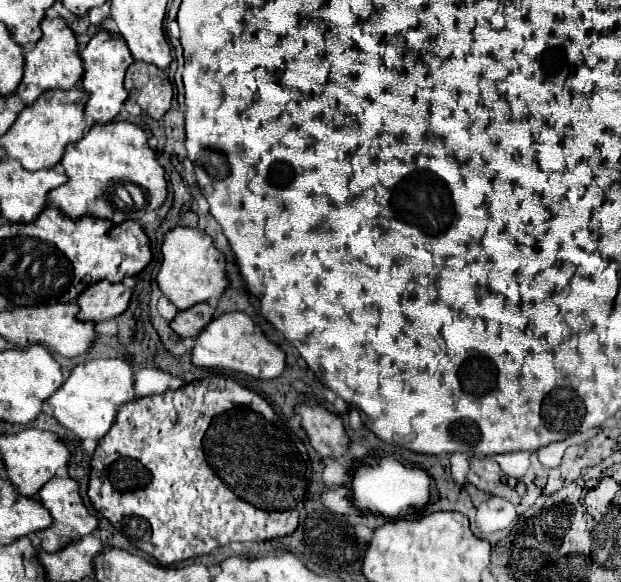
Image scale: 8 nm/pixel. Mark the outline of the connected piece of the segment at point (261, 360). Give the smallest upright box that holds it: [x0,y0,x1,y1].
[191,312,285,380]

